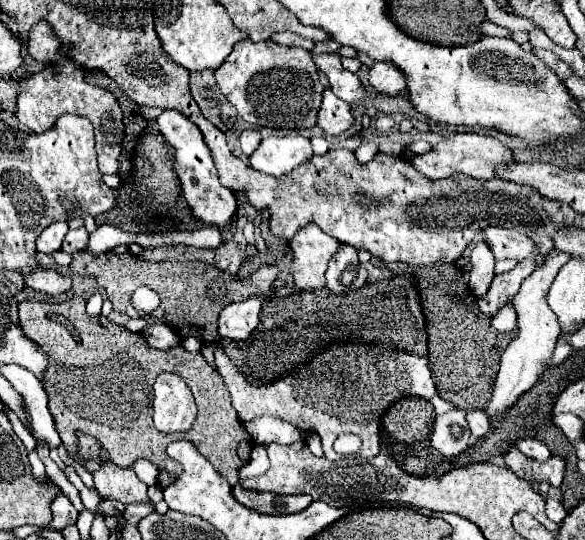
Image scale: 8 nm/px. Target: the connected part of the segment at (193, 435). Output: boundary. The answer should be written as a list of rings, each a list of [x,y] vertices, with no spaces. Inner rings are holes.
[[[79,295],[65,303],[21,301],[19,321],[23,333],[37,341],[51,357],[45,373],[45,391],[65,449],[75,449],[75,431],[83,431],[97,437],[121,467],[131,467],[133,461],[147,459],[159,469],[169,471],[169,475],[179,477],[183,469],[165,455],[165,447],[169,439],[187,439],[199,447],[231,487],[237,485],[237,473],[249,461],[253,439],[237,421],[223,377],[215,373],[201,353],[187,353],[181,347],[167,351],[155,349],[141,333],[133,333],[103,315],[89,317],[85,299]],[[161,373],[181,375],[193,391],[199,415],[187,433],[161,433],[153,425],[153,384]]]

